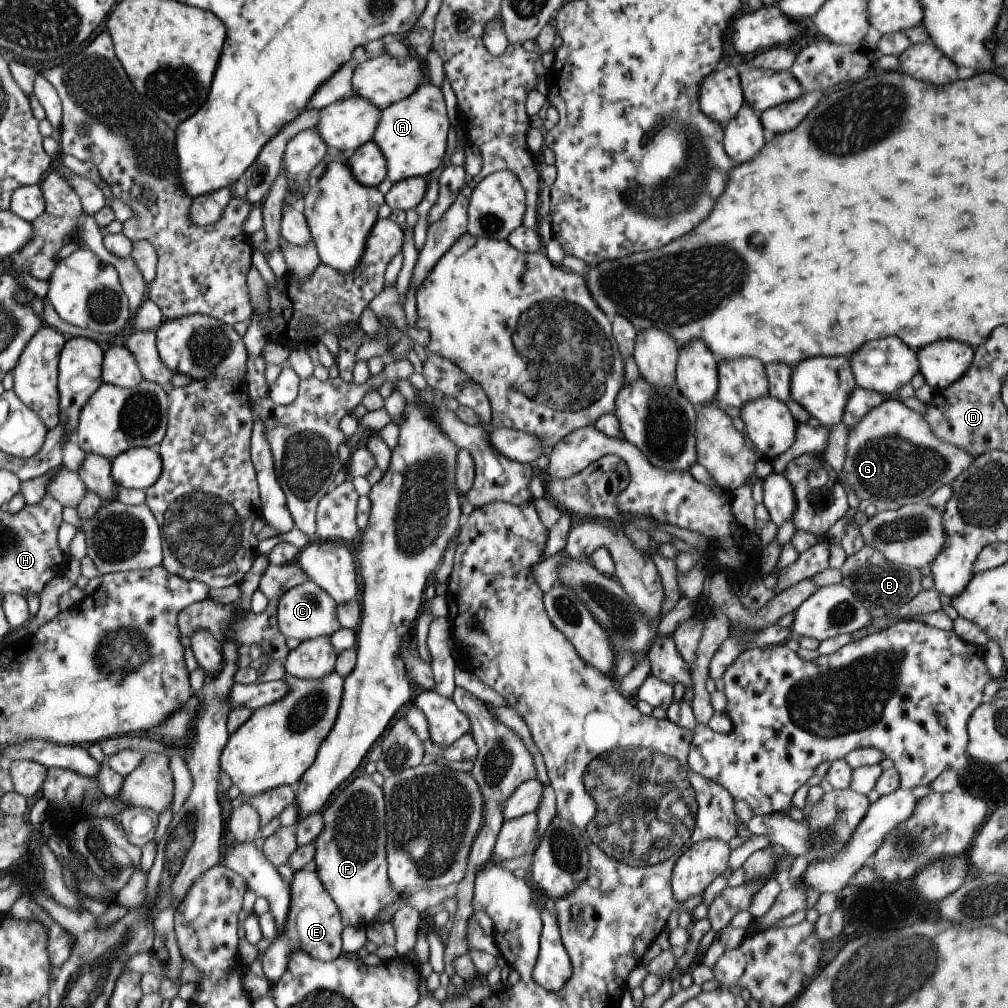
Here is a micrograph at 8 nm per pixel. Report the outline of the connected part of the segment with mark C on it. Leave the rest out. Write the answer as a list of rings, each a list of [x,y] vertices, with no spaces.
[[[306,580],[304,584],[288,590],[279,600],[278,626],[285,638],[296,638],[301,642],[332,636],[341,627],[338,616],[336,616],[336,608],[336,601],[329,594],[326,594],[313,580]]]

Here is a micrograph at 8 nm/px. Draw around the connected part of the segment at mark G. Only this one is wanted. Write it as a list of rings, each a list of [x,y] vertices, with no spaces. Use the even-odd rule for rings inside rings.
[[[886,397],[880,406],[876,406],[865,414],[860,422],[850,427],[846,458],[844,458],[844,482],[852,488],[860,500],[871,500],[873,503],[898,502],[908,503],[928,502],[931,494],[942,486],[950,485],[960,472],[970,469],[973,459],[966,450],[959,446],[942,442],[920,413],[910,410],[898,397]]]

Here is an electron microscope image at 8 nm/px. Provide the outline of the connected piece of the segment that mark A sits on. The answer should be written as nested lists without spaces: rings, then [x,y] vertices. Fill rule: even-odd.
[[[428,79],[408,98],[382,109],[372,141],[386,158],[386,176],[390,182],[395,184],[412,177],[426,178],[434,172],[443,163],[450,126],[453,125],[448,118],[443,92]]]

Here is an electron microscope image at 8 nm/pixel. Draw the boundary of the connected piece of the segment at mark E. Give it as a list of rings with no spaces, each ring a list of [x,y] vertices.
[[[301,868],[294,871],[290,881],[290,910],[288,910],[288,920],[282,936],[278,935],[261,954],[262,968],[264,976],[272,983],[276,983],[287,970],[290,956],[298,950],[304,950],[310,958],[328,962],[336,960],[338,956],[344,954],[342,931],[343,924],[340,912],[332,896],[326,892],[322,886],[316,870],[307,871]]]

